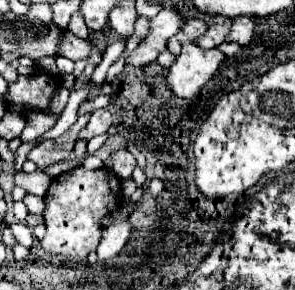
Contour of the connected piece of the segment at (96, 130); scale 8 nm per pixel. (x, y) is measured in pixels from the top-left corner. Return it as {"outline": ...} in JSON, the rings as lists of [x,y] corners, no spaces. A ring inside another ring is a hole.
{"outline":[[[95,110],[89,124],[81,130],[79,138],[85,138],[85,140],[91,140],[93,136],[99,136],[99,134],[105,134],[107,130],[111,128],[111,112],[109,110]]]}

